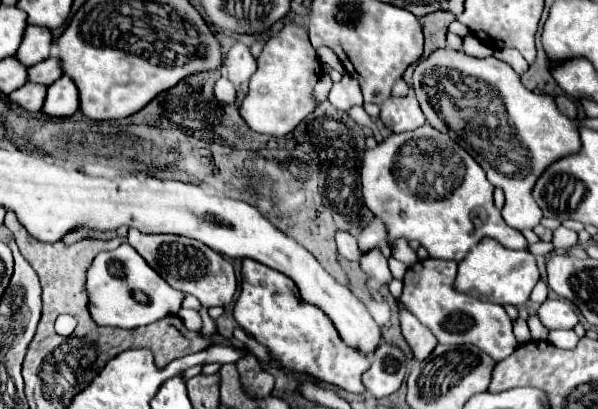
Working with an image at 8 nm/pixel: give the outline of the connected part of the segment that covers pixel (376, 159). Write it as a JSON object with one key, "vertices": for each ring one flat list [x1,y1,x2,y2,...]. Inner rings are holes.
{"vertices":[[429,123,427,125,423,125,423,127,419,127,419,129,415,129,415,131,409,131,409,133,399,133,399,135,389,135,383,143,379,143,375,149,367,149,365,151,365,157,363,157,363,165,361,165,361,185,363,185,363,199,365,199,365,205,371,209,371,213,375,215,375,217,379,217,381,221,383,221,383,225,385,225,385,229,387,229,387,243,391,245,391,243,395,243,395,239,407,239,407,241,419,241,425,249,427,249,427,253,429,253,429,257,433,257,433,259,453,259,453,261,461,261,465,255,467,255,467,251,475,245,475,243,479,243,479,239,483,239,483,237,493,237,493,239,497,239,503,247,507,247,507,249,519,249,519,251,527,251,529,249,529,243,527,243,527,239,523,237,523,233,521,231,515,231,513,227,509,227,507,223,503,223,503,217,501,217,501,213,499,213,499,209,493,205,493,185,487,181,487,177,485,177,485,171,475,163,475,159,471,159,471,155,467,155,467,151,463,151,451,137,447,137,445,133,441,133,441,131,437,131,437,129,433,129],[451,181,461,181,461,185,451,193]]}

